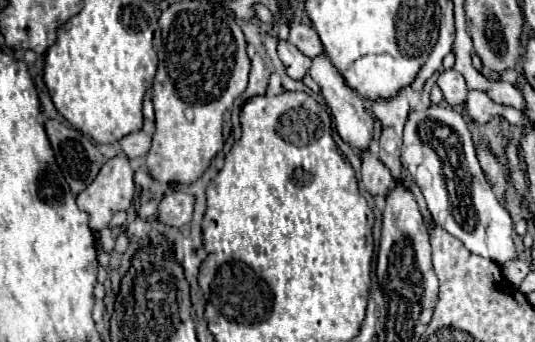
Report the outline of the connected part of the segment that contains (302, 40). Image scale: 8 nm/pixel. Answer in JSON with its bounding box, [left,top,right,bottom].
[289,24,323,58]

